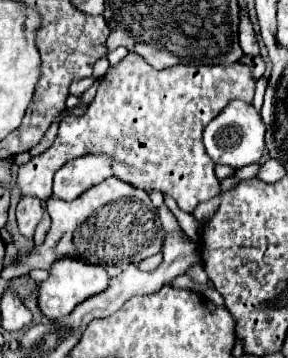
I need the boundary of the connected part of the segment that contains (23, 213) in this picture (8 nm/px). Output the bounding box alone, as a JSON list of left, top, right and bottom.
[16,196,44,238]

